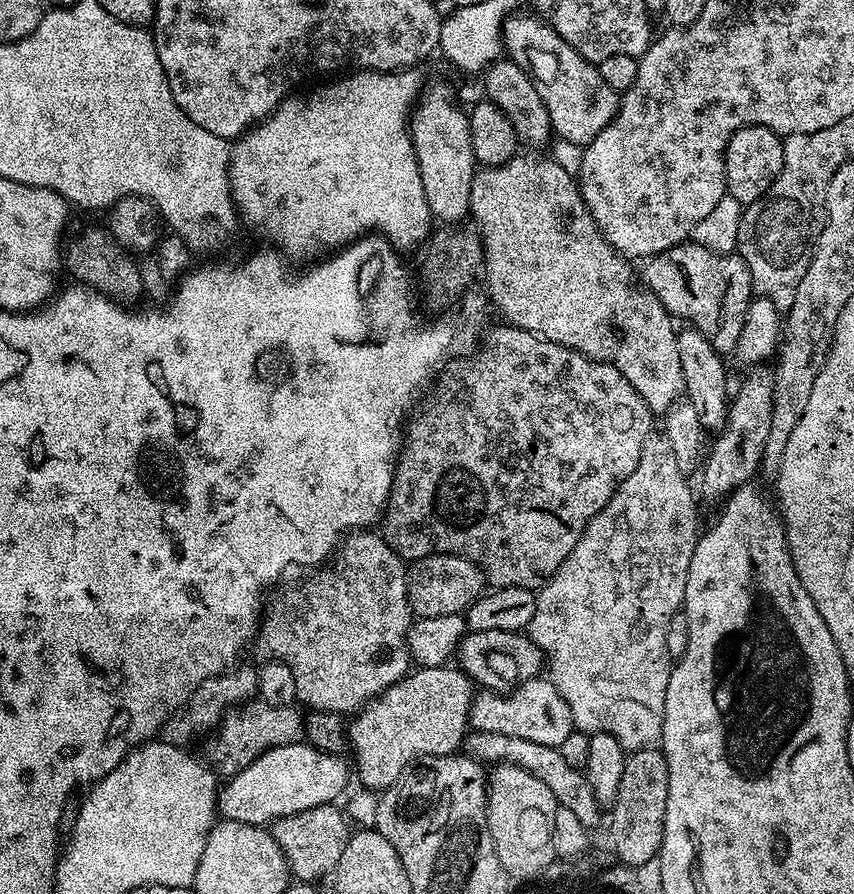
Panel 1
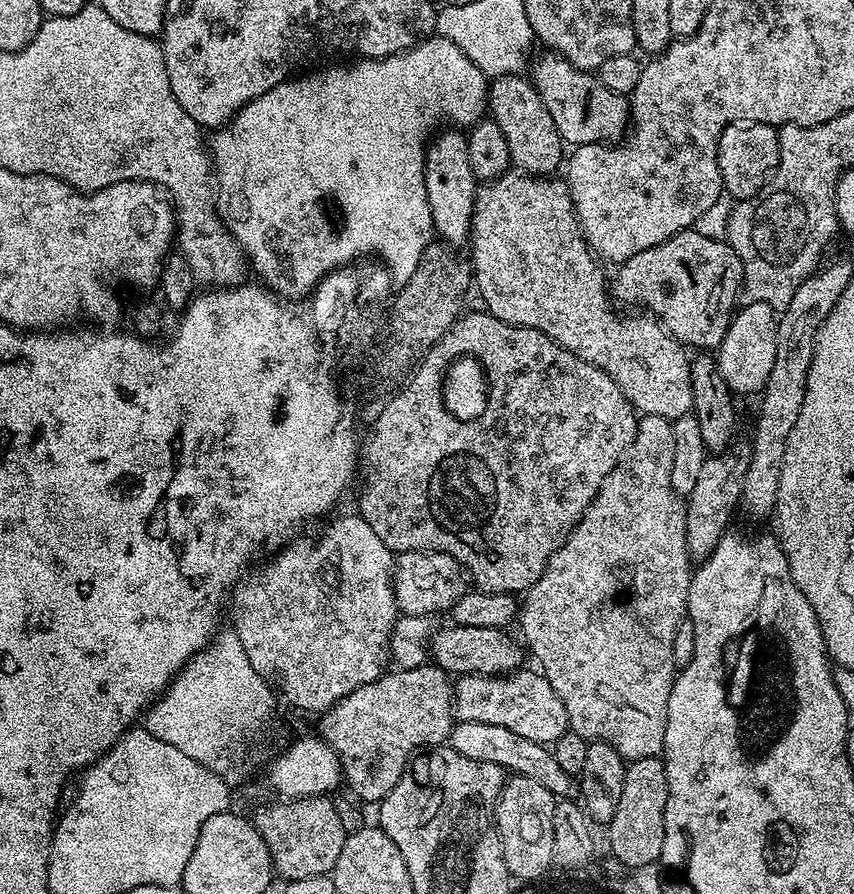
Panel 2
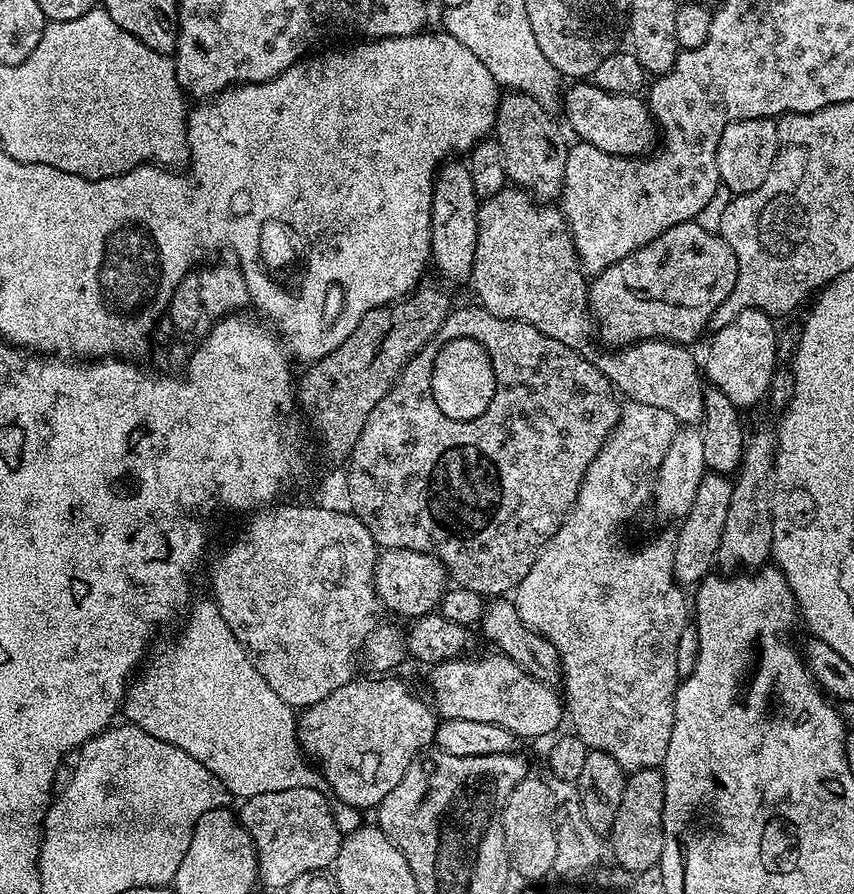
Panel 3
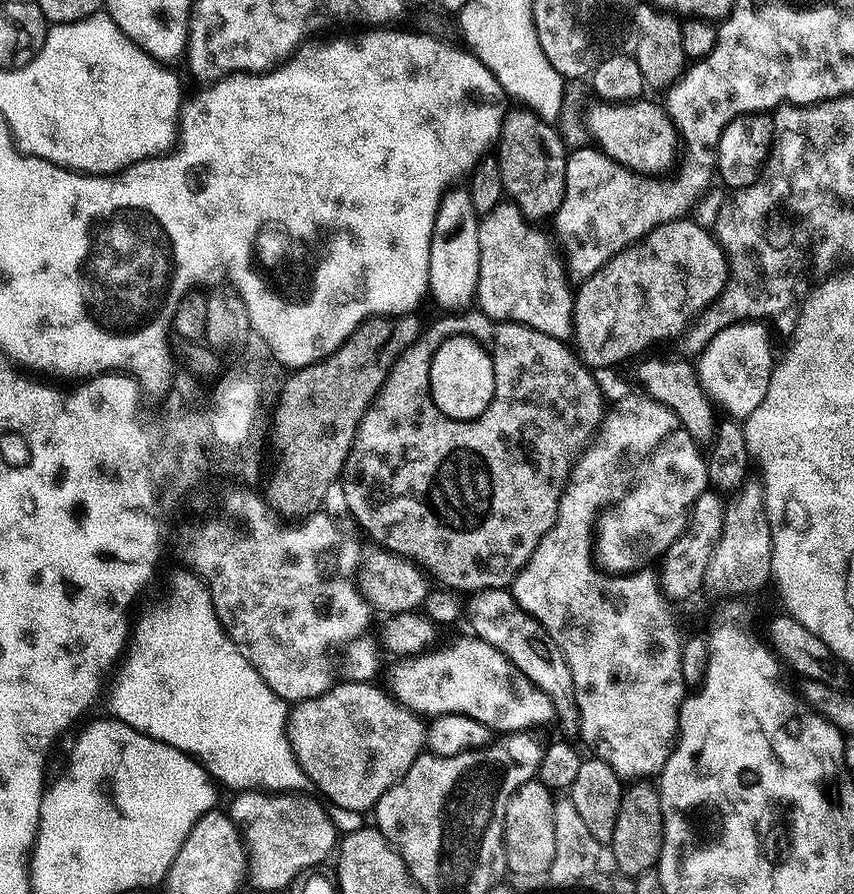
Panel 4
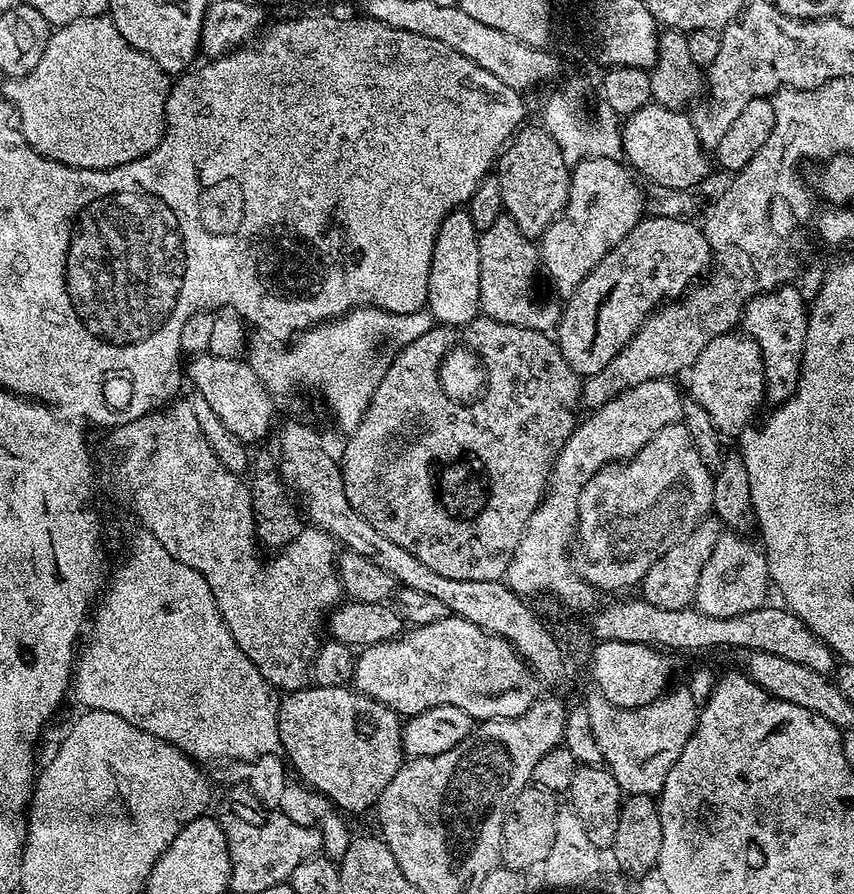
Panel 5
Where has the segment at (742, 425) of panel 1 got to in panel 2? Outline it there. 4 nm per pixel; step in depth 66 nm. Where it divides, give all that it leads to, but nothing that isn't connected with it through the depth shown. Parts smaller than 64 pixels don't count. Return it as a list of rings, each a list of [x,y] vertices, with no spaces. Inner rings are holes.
[[[737,439],[727,452],[705,455],[698,482],[686,498],[686,546],[693,561],[705,560],[714,554],[714,546],[728,533],[732,515],[741,507],[742,482],[746,482],[746,470],[750,470],[751,443]]]

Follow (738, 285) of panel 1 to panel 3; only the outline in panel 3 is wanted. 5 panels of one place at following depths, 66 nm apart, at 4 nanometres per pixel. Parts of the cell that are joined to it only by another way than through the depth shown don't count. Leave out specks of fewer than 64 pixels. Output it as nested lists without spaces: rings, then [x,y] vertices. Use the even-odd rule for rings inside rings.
[[[687,220],[681,224],[670,226],[668,230],[662,234],[658,234],[658,238],[654,238],[646,246],[642,246],[638,250],[634,250],[630,254],[626,254],[624,258],[618,262],[614,262],[610,267],[604,268],[601,272],[595,273],[591,277],[590,283],[586,288],[586,312],[596,323],[596,328],[600,331],[600,340],[604,344],[612,344],[608,346],[627,346],[637,344],[640,340],[671,340],[679,342],[685,346],[691,345],[691,340],[696,340],[700,336],[700,331],[703,330],[704,324],[709,323],[710,317],[716,308],[728,296],[730,290],[734,290],[734,282],[738,274],[738,262],[734,258],[734,254],[730,250],[728,243],[723,240],[716,232],[704,230],[700,225],[696,224],[695,220]]]

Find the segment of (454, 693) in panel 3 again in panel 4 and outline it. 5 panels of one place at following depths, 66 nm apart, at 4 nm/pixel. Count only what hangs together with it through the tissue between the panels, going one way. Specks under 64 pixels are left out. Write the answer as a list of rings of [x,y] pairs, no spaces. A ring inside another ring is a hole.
[[[465,634],[453,644],[435,648],[397,659],[388,672],[391,695],[411,712],[424,718],[462,714],[482,722],[496,734],[520,734],[523,728],[553,719],[550,698],[494,646]]]

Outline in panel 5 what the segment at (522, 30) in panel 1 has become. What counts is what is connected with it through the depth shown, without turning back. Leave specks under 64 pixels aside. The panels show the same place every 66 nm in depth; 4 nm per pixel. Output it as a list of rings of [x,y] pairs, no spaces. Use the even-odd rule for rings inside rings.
[[[650,103],[627,117],[620,132],[627,167],[641,177],[644,175],[650,183],[657,184],[657,189],[692,190],[695,184],[707,178],[710,156],[698,138],[698,130],[694,130],[687,111]]]

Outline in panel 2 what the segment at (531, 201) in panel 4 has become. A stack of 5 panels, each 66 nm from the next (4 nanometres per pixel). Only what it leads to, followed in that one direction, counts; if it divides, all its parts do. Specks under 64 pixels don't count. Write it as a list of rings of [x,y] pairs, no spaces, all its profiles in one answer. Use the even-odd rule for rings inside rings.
[[[527,75],[495,77],[488,86],[487,111],[491,119],[502,126],[502,134],[506,134],[513,169],[527,172],[529,176],[548,178],[559,164],[561,167],[565,163],[566,145],[558,134],[558,126],[554,126],[554,118],[550,118],[546,102],[542,102],[535,84]]]

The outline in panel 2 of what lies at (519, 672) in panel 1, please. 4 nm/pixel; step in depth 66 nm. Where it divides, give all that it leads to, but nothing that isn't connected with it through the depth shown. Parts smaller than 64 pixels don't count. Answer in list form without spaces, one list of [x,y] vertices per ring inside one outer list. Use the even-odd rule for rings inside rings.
[[[449,623],[447,627],[437,627],[432,633],[430,660],[437,668],[457,677],[502,676],[517,671],[523,665],[520,663],[526,657],[525,649],[515,635],[507,636],[509,633],[505,629],[454,623]]]

